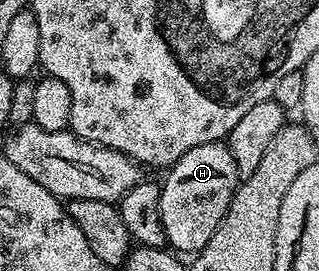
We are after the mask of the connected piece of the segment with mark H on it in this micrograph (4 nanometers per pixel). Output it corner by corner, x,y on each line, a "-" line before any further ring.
225,143
192,146
188,154
170,165
165,176
166,181
160,184
162,193
158,205
166,243
178,254
200,253
208,246
208,238
216,234
216,226
220,226
240,183
236,162

